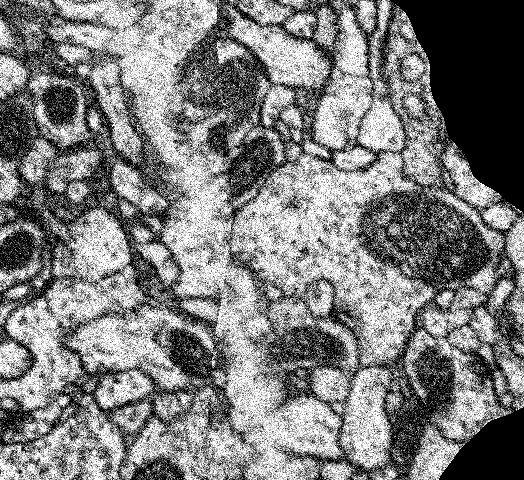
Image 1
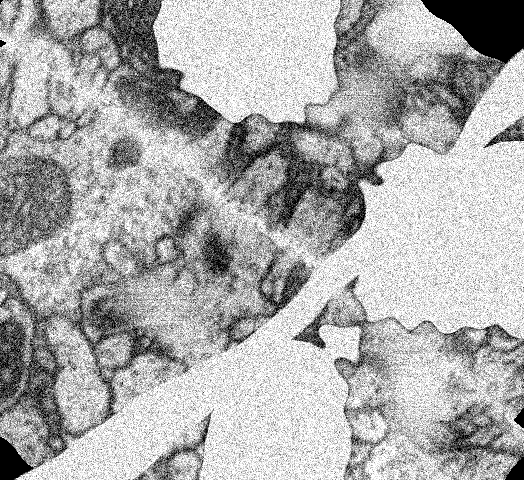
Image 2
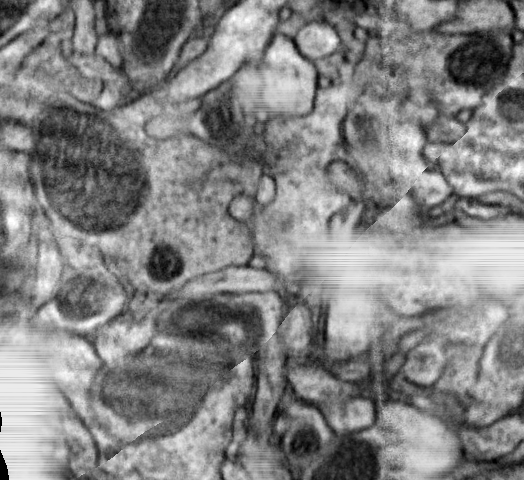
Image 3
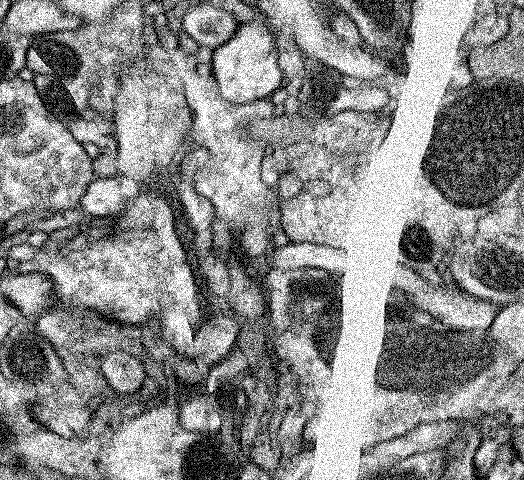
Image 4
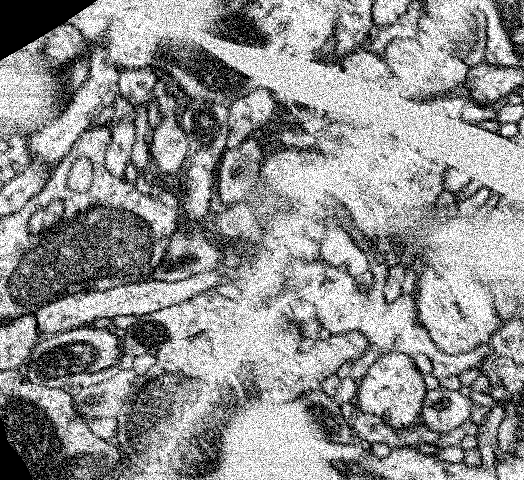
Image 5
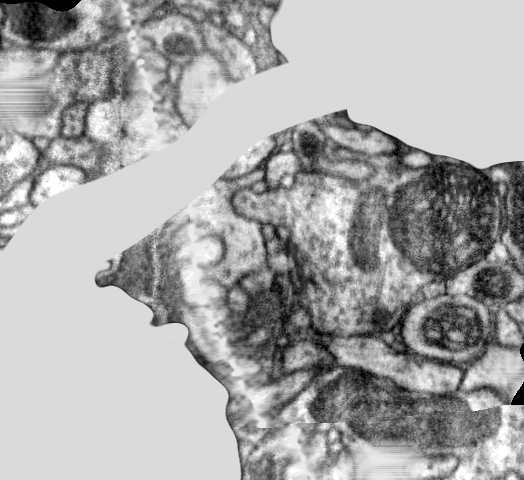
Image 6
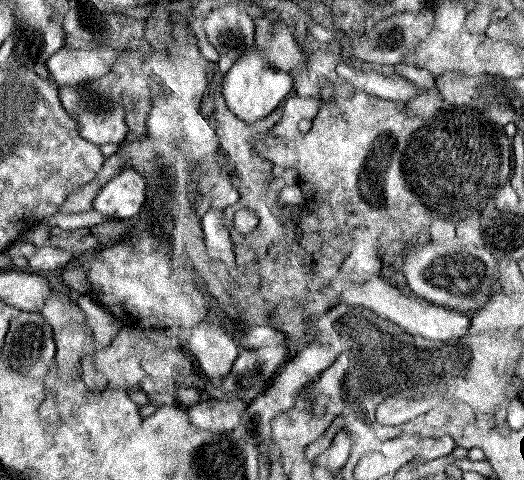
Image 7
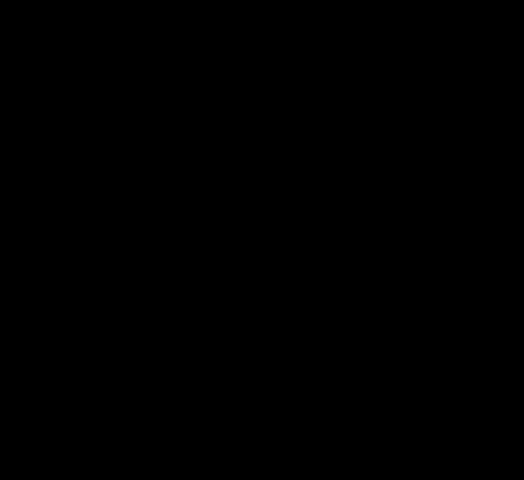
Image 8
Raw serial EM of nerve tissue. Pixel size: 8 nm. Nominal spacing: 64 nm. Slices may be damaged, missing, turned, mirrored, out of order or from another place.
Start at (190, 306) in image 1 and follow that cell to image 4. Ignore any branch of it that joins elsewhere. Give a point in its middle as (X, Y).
(195, 161)

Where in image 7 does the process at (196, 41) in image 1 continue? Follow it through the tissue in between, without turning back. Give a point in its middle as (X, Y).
(363, 358)

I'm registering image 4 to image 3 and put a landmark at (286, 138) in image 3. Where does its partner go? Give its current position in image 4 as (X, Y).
(251, 121)

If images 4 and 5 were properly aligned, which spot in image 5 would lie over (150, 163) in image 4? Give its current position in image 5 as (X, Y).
(431, 256)

